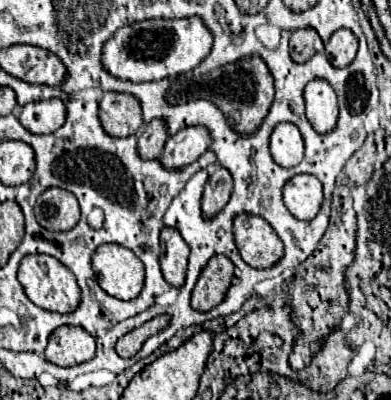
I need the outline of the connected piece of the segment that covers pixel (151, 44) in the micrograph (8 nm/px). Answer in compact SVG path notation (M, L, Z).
M198 16L172 20L144 20L120 28L102 50L104 68L122 80L150 82L178 76L196 68L212 50L212 32Z

